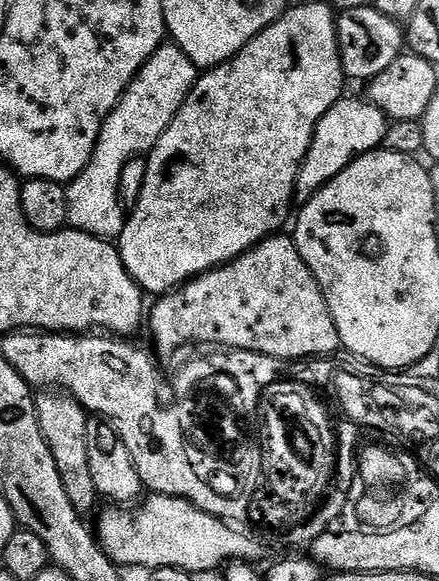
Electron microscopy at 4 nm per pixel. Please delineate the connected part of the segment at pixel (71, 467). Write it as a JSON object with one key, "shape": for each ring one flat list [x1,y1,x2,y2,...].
{"shape":[[44,391,41,393,44,394,39,394,39,396,36,397,36,414,38,415,40,430,42,431,42,435,46,439,46,443,50,447,50,455,54,455,54,467,58,467,58,475,62,475,62,487,66,487,66,495,70,495,70,503,74,507,74,511,78,511,78,515,81,519,88,519,88,516,90,516,92,512,94,512,93,514,97,512,96,501,98,502,98,494,96,488,94,487,94,475,90,475,90,451,88,450,88,418,90,414,88,410,82,408,79,401,76,401,75,398,73,398,67,392]]}

